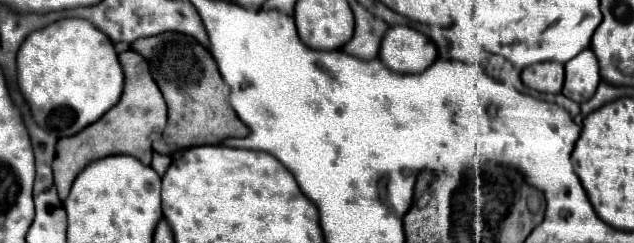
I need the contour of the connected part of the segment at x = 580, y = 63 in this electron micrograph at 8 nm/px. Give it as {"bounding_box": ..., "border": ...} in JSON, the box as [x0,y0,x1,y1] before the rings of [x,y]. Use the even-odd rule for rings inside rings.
{"bounding_box":[563,49,601,103],"border":[[[585,49],[565,63],[563,95],[577,103],[583,103],[593,97],[599,81],[601,75],[599,75],[597,57],[591,49]]]}

